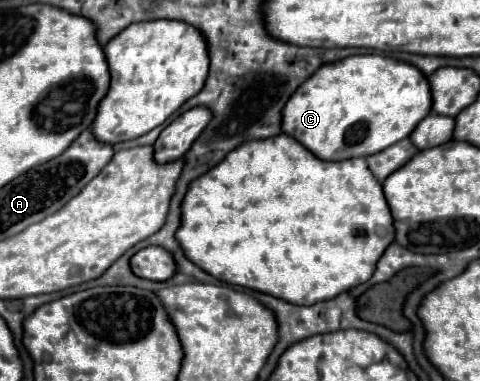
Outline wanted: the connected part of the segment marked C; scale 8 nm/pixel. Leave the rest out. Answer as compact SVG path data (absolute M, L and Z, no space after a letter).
M357 54L325 64L319 68L319 72L315 72L315 76L307 78L307 84L299 86L299 92L295 92L295 96L291 96L287 102L287 108L283 108L283 134L299 140L321 160L347 160L355 156L371 156L407 138L429 112L431 92L423 72L395 58L385 58L379 54Z

